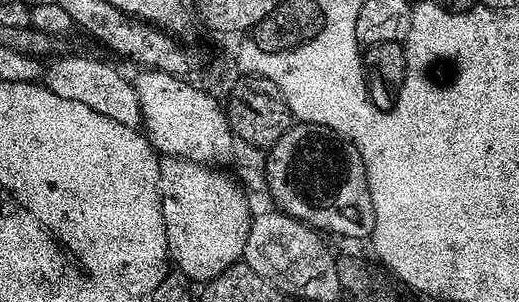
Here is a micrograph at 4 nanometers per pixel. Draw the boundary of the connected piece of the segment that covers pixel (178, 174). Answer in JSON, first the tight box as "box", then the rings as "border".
{"box":[159,159,255,285],"border":[[[161,159],[159,193],[167,245],[171,249],[172,262],[197,285],[208,283],[219,277],[223,269],[242,262],[255,214],[254,208],[249,208],[244,189],[225,171],[228,170],[193,163],[190,159]]]}

